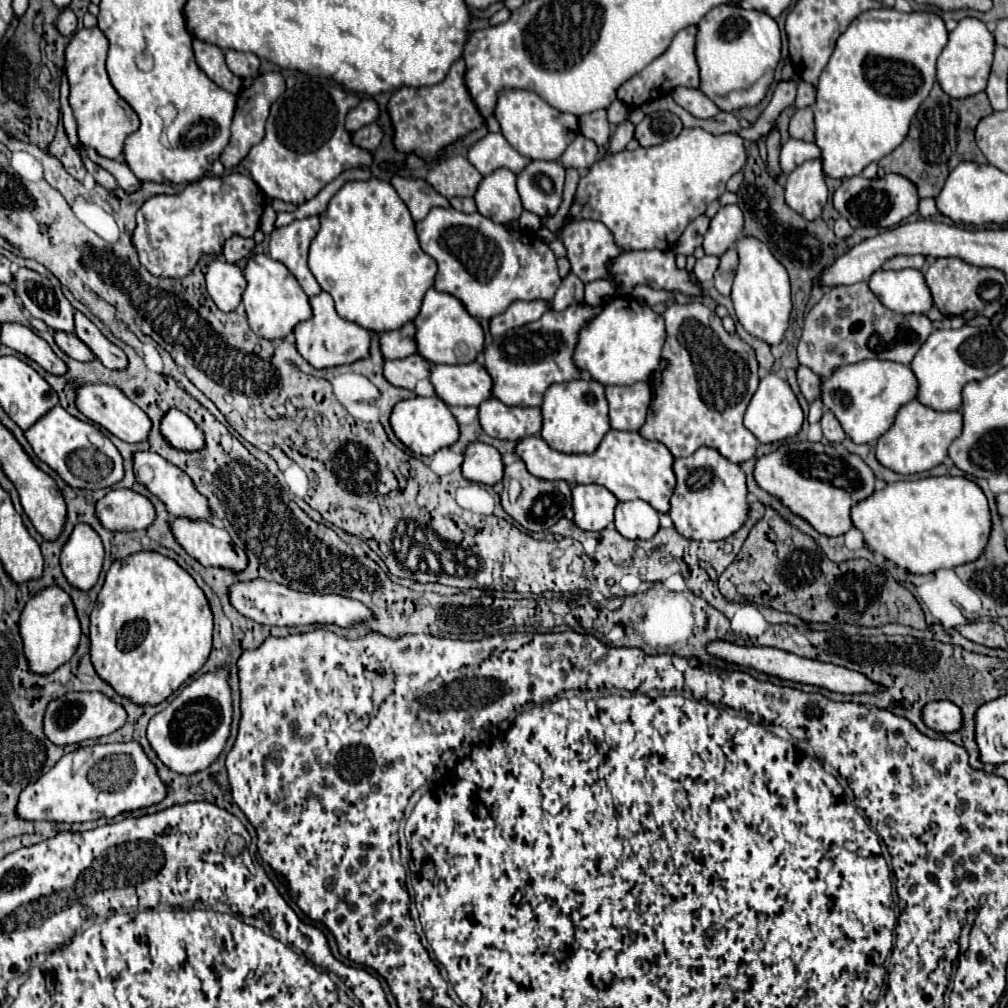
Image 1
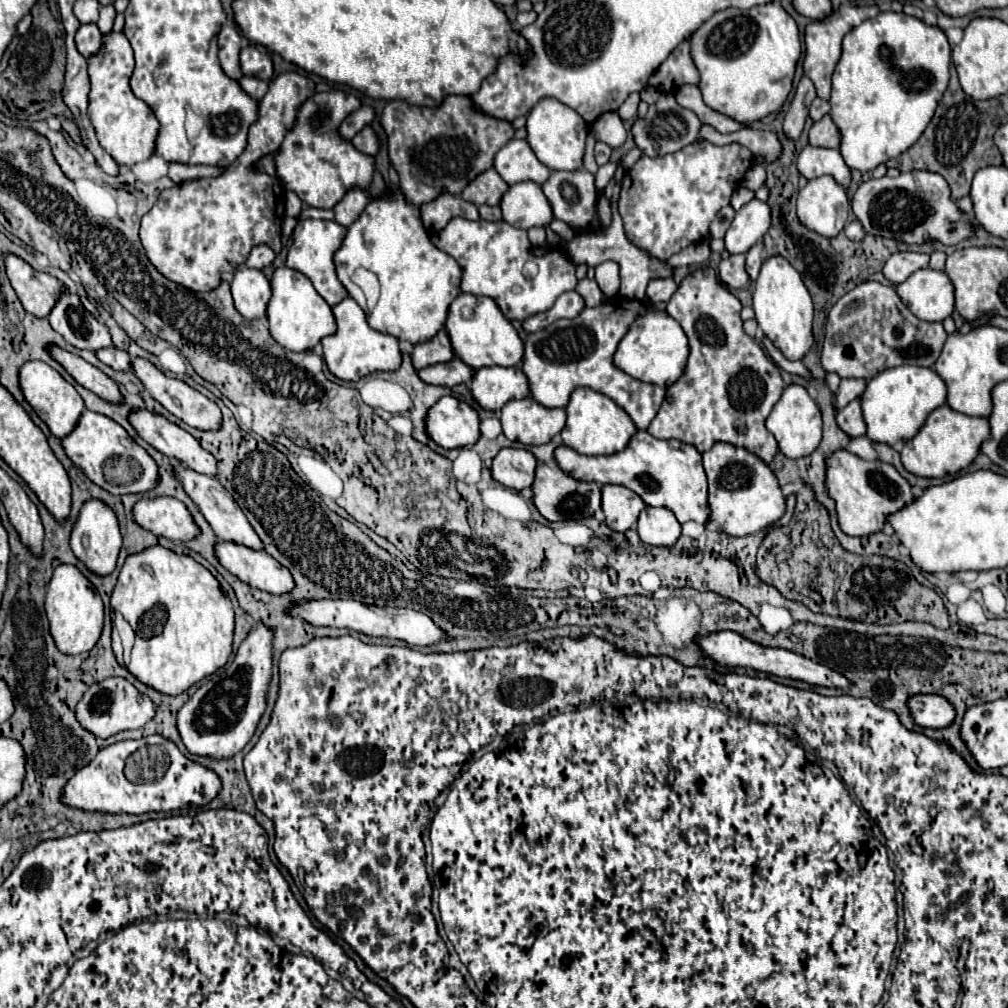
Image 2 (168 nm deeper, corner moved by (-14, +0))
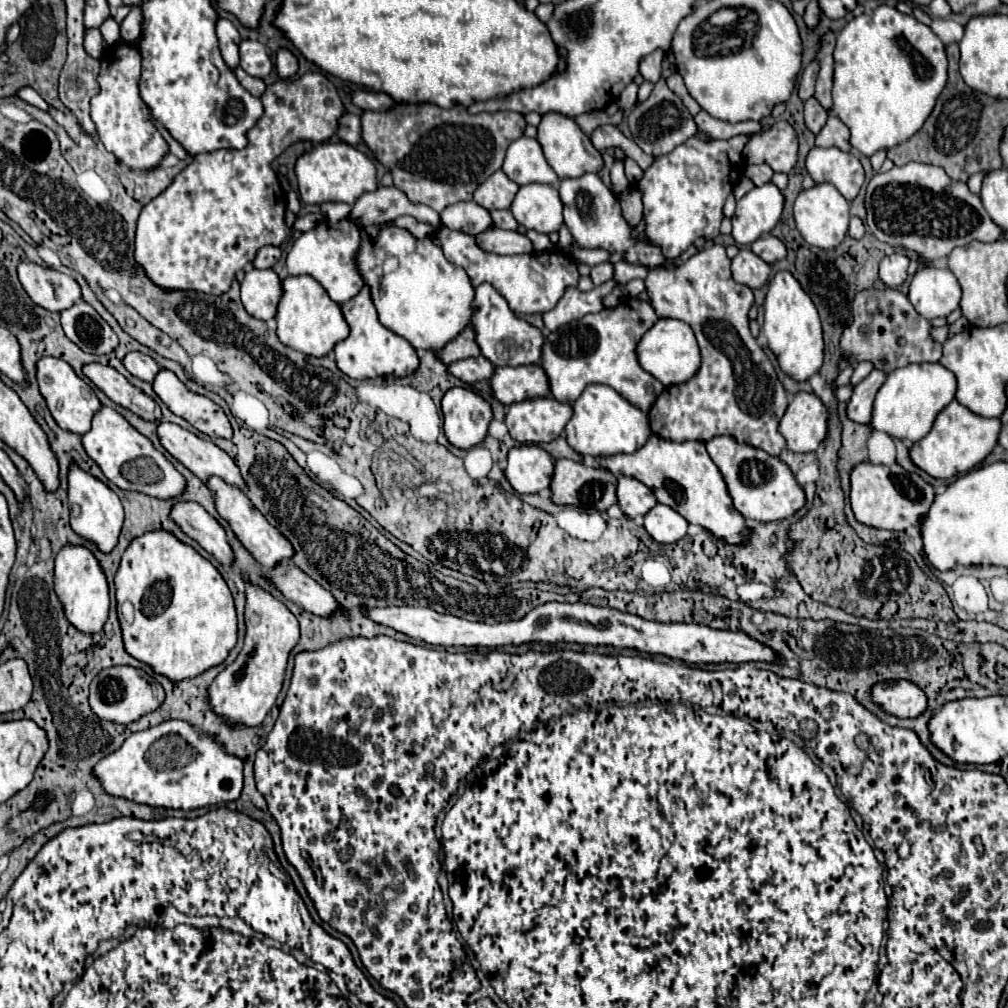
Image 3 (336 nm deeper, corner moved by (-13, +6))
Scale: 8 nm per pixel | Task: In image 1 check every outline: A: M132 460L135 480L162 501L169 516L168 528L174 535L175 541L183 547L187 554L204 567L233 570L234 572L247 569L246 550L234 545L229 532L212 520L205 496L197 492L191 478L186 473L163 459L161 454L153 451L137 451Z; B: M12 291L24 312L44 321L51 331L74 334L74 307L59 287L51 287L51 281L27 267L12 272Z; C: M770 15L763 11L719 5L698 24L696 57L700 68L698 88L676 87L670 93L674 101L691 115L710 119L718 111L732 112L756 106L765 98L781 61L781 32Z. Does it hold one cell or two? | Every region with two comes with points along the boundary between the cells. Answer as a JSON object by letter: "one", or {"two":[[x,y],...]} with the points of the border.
{"A":{"two":[[169,518],[188,516],[190,518],[211,520]]},"B":"one","C":{"two":[[698,88],[710,98],[720,109]]}}

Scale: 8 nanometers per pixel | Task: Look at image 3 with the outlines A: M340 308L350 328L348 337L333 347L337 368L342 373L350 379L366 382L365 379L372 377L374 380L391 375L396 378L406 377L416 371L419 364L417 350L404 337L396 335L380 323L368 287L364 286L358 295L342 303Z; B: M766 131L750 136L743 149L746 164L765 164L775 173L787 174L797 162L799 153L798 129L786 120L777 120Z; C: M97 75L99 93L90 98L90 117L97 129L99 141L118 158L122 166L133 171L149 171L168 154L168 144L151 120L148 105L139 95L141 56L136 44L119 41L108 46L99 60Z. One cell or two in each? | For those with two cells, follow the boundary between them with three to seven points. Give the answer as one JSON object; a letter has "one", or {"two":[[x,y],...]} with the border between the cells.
{"A":"one","B":"one","C":"one"}

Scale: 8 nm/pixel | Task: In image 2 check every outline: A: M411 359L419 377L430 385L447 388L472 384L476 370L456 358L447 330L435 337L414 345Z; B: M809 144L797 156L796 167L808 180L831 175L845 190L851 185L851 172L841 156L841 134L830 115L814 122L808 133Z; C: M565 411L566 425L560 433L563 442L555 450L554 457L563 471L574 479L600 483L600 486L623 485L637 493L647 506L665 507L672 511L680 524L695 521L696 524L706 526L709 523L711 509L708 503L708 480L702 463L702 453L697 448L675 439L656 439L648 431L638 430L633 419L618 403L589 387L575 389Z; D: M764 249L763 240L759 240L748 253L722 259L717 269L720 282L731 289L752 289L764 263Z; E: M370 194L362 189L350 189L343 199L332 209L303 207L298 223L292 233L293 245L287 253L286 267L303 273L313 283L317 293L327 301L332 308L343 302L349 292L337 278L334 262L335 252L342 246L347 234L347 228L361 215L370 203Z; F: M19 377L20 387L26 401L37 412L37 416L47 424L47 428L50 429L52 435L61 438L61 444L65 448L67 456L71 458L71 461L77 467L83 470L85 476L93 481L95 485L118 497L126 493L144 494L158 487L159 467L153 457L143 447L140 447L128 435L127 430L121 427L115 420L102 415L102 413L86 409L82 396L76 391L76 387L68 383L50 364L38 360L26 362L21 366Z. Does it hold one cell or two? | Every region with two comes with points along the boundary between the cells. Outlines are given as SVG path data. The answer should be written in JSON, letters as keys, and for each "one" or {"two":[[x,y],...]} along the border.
{"A":{"two":[[455,358],[447,362],[437,362],[418,370]]},"B":{"two":[[809,144],[824,147],[839,150]]},"C":{"two":[[638,430],[621,450],[611,454],[587,455],[569,446],[562,445]]},"D":{"two":[[746,254],[745,269],[753,282]]},"E":{"two":[[299,220],[305,218],[329,219],[347,227]]},"F":{"two":[[85,407],[72,431],[61,439]]}}

